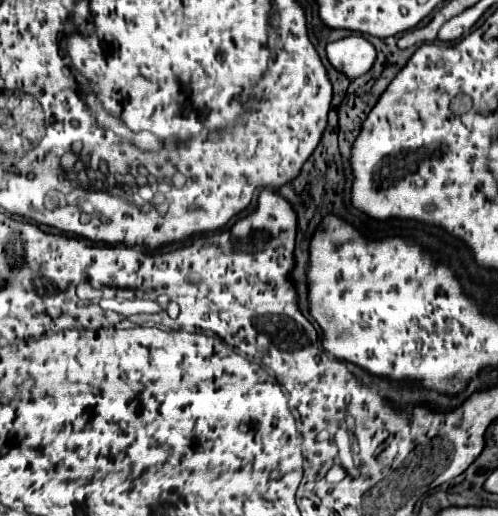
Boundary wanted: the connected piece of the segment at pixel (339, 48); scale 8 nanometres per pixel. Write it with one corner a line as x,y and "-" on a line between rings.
349,35
341,41
329,43
325,51
329,63
349,79
365,75
377,57
373,45
363,35

